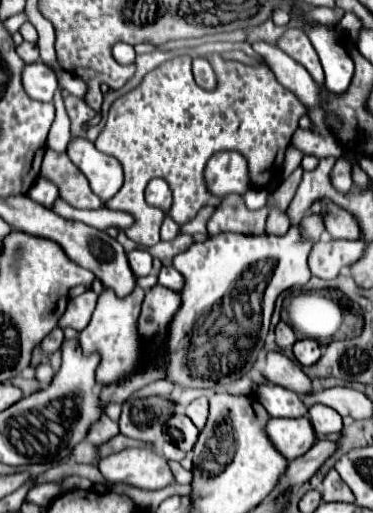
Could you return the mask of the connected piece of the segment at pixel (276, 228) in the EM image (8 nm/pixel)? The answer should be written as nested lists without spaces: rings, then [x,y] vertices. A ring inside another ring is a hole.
[[[278,208],[270,210],[270,214],[268,214],[268,234],[282,236],[282,234],[286,234],[288,228],[290,228],[288,216],[282,210],[278,210]]]

